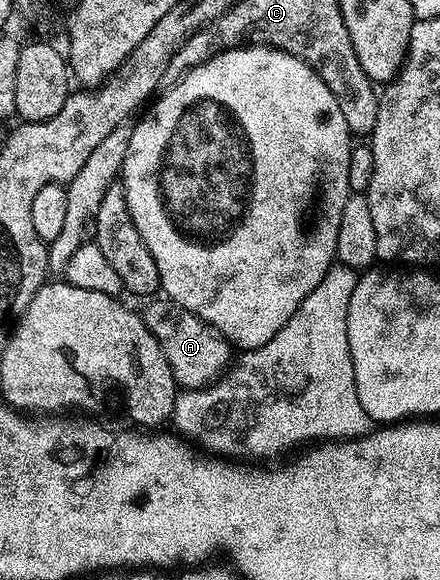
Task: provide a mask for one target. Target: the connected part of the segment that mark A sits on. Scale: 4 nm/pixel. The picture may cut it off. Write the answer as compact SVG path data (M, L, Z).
M152 298L145 304L148 305L142 308L142 315L146 326L158 338L158 346L162 346L162 354L166 354L166 362L170 362L170 370L181 389L207 388L228 372L234 360L234 348L217 328L173 300Z

